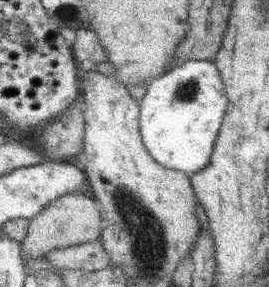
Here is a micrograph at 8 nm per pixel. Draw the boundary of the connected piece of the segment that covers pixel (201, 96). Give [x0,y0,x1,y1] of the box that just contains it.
[139,60,228,174]

